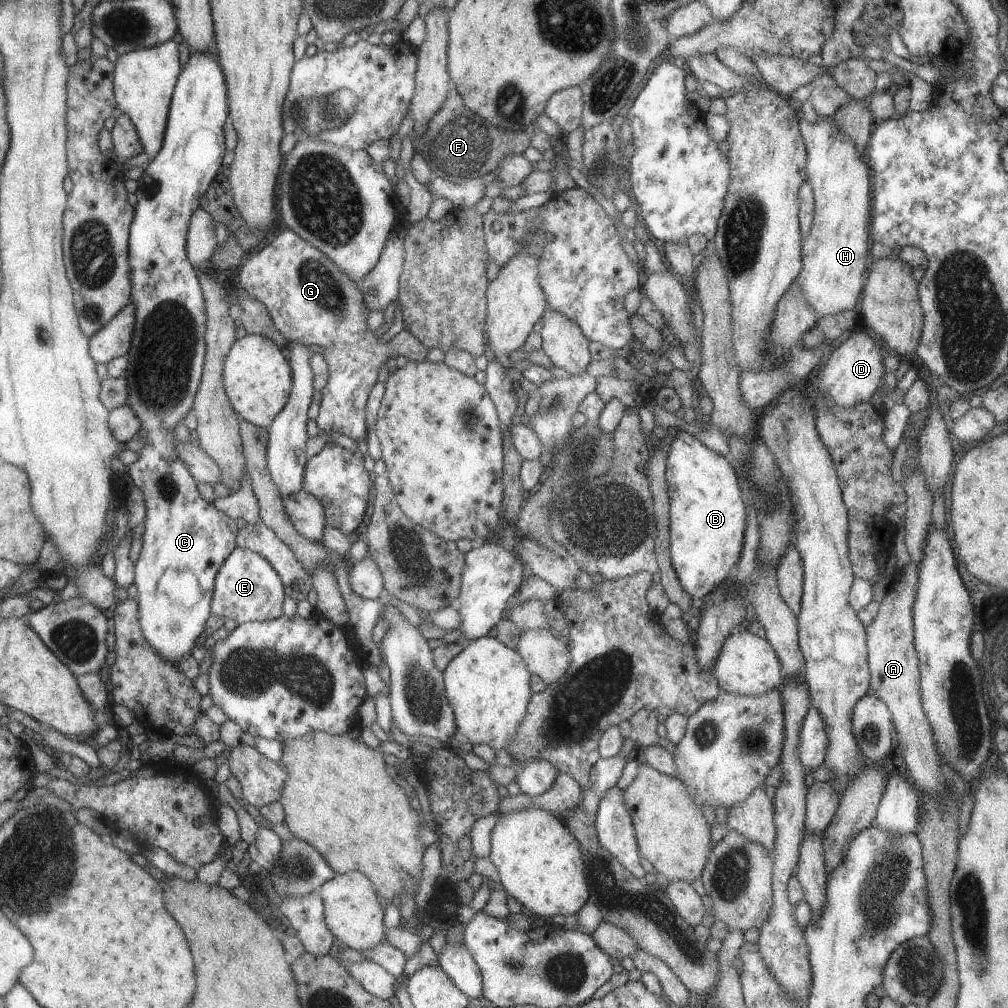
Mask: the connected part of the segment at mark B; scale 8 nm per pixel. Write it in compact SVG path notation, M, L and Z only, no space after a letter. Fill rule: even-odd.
M677 431L668 441L664 477L669 499L668 549L671 566L674 568L681 588L688 592L691 598L703 599L707 593L711 593L719 584L723 584L734 572L739 553L743 548L747 508L743 504L736 474L729 458L709 450L686 431Z

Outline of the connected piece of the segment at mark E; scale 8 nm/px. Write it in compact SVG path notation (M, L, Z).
M235 547L219 565L215 574L210 602L210 614L232 620L240 625L246 622L270 621L282 615L284 590L273 567L256 552Z

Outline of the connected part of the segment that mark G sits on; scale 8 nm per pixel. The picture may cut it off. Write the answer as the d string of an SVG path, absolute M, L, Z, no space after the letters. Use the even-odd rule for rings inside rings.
M279 227L263 245L244 255L234 280L243 292L263 304L274 327L284 336L287 343L316 344L323 349L321 355L328 364L328 377L320 390L322 397L315 424L322 433L339 432L357 441L366 438L365 405L371 387L377 382L379 367L385 364L386 358L391 355L405 356L411 363L423 362L428 348L403 327L395 328L385 336L376 331L369 332L365 326L369 310L364 305L361 293L355 288L355 283L348 278L349 276L333 261L323 256L322 252L295 236L291 230Z

